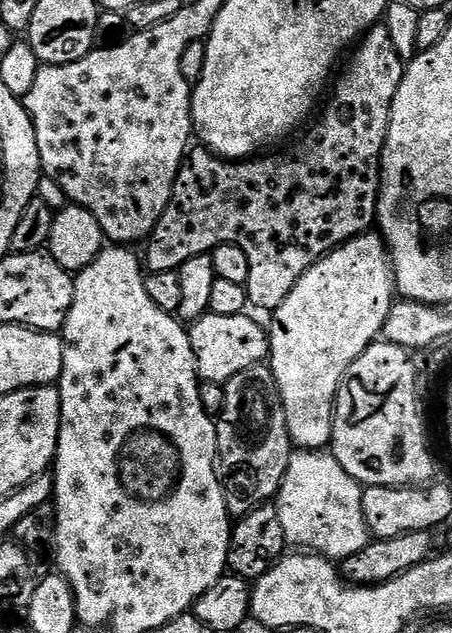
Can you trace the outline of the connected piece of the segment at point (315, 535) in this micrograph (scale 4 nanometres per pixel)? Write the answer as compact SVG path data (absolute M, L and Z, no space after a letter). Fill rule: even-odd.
M297 451L289 459L287 475L275 498L279 523L283 523L286 546L297 551L308 551L319 557L328 557L334 563L344 563L351 555L363 551L371 540L367 519L363 515L363 486L356 481L329 451Z

